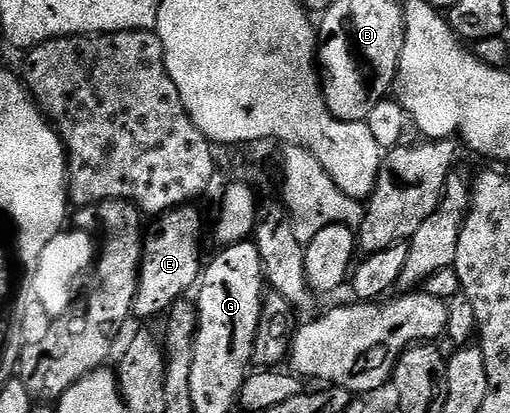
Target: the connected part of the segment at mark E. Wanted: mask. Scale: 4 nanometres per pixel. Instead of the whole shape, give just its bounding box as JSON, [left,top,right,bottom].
[134,203,205,317]

